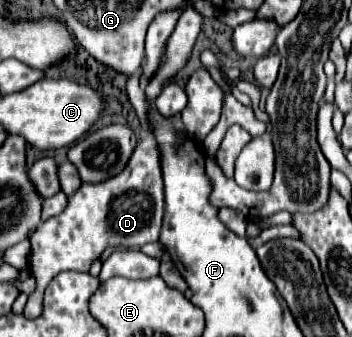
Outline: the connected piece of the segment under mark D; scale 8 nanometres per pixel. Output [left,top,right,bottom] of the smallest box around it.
[23,75,165,319]

